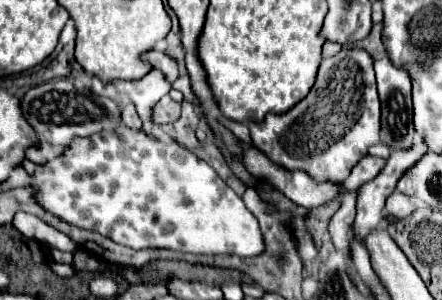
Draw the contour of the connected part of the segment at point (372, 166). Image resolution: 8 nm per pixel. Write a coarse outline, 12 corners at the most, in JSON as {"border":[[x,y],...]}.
{"border":[[366,155],[344,185],[354,191],[374,179],[386,165],[382,157]]}

